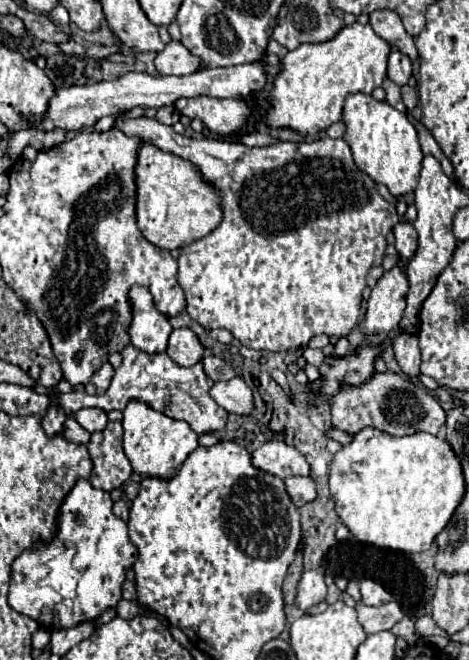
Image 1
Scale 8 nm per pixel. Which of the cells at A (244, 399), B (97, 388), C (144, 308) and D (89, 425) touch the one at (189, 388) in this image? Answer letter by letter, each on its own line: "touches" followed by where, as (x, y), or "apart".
A: touches (215, 401)
B: touches (105, 390)
C: touches (145, 351)
D: touches (91, 406)

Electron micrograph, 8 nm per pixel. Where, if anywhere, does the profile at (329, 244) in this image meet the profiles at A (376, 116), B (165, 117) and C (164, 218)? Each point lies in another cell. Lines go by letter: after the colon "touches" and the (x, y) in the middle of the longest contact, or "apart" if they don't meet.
A: touches (355, 162)
B: touches (163, 123)
C: touches (201, 179)

